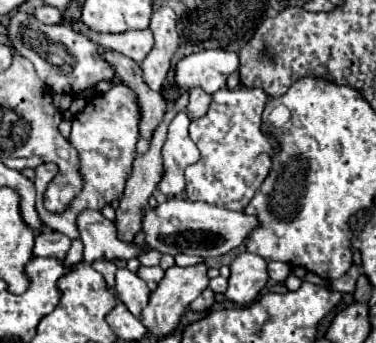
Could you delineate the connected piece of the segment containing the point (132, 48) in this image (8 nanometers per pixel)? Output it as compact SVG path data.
M77 23L73 27L79 29L81 33L89 35L93 41L103 45L105 49L119 51L119 53L131 57L137 63L141 63L149 55L149 51L153 49L153 33L151 33L151 29L135 29L135 31L117 33L117 35L105 35L105 33L95 33L95 31L91 31L89 27L85 27L81 23Z

